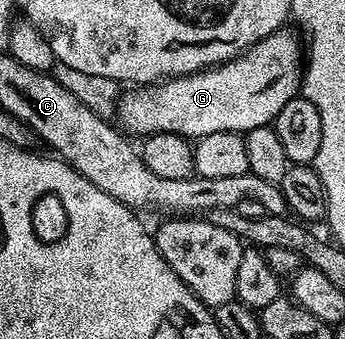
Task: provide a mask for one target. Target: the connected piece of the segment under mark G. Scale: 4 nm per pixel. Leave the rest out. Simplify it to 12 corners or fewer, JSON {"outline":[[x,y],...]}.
{"outline":[[282,28],[229,62],[126,89],[130,135],[268,126],[301,94]]}

